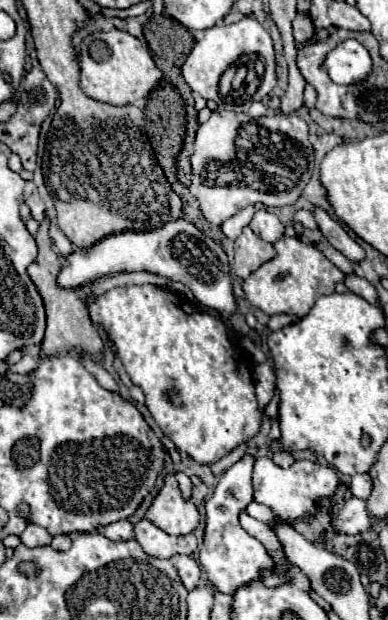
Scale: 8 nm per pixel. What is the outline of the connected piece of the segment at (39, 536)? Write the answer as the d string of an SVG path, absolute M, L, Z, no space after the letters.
M33 522L27 524L25 532L23 532L19 538L21 538L21 542L23 542L25 546L29 546L29 548L35 548L35 546L49 546L51 540L53 540L53 536L51 536L45 528L41 528L41 526L33 524Z

